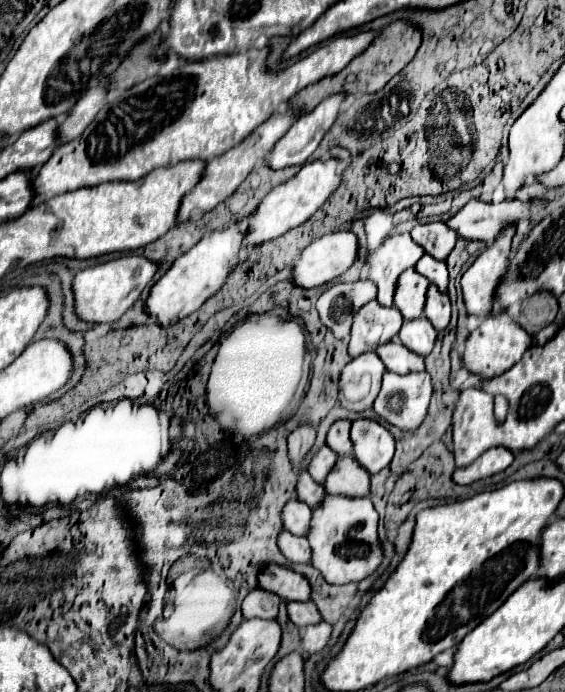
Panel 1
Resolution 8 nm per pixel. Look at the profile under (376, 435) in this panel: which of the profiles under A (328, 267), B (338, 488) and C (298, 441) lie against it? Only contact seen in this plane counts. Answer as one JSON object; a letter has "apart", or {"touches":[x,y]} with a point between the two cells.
{"A":"apart","B":{"touches":[362,465]},"C":"apart"}

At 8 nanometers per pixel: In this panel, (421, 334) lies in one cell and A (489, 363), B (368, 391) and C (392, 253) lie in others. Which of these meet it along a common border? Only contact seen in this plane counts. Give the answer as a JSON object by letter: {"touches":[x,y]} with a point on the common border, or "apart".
{"A":"apart","B":"apart","C":"apart"}

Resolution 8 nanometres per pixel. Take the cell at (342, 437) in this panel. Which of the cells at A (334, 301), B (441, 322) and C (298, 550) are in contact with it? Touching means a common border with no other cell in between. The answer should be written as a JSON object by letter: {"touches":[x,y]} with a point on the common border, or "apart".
{"A":"apart","B":"apart","C":"apart"}

